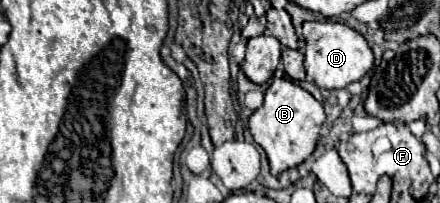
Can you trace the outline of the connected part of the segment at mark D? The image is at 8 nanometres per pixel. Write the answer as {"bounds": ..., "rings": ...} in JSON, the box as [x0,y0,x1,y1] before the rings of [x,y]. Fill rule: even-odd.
{"bounds":[304,21,374,89],"rings":[[[306,21],[304,23],[304,67],[306,67],[306,78],[308,82],[316,83],[320,89],[344,89],[352,81],[360,81],[374,65],[374,53],[368,45],[368,41],[354,29],[350,29],[344,23],[334,21]]]}

